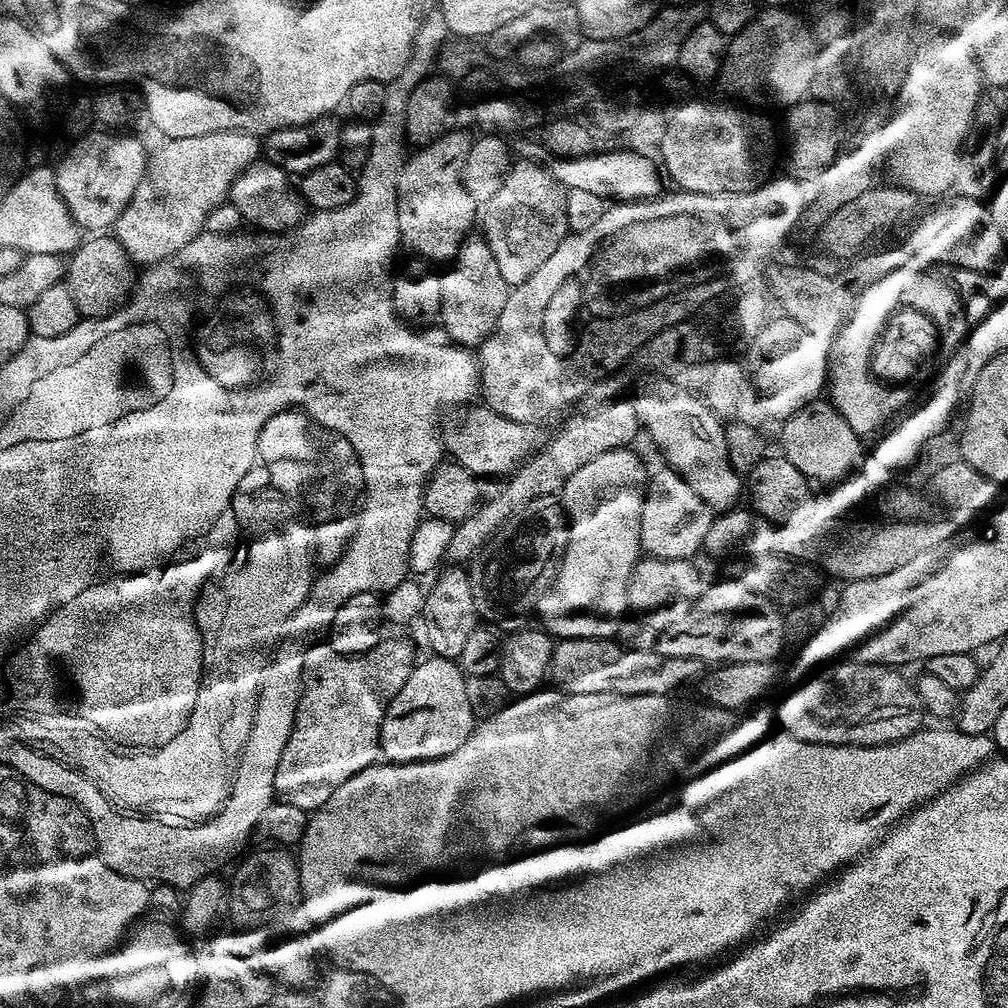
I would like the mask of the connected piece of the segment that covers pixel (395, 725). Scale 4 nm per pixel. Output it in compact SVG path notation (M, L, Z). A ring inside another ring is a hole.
M435 654L415 665L406 686L388 704L380 727L380 751L389 764L409 764L446 758L470 738L478 723L466 695L466 677L456 660Z

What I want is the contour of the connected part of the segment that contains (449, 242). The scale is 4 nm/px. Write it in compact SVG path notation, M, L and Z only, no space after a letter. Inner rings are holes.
M449 130L431 143L423 145L404 161L398 178L398 224L400 243L417 252L424 262L433 260L447 265L456 259L460 247L469 239L472 223L478 220L478 205L462 182L466 154L470 154L473 133Z

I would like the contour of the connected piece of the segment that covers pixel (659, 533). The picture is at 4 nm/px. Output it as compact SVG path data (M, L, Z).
M660 466L656 473L649 475L642 495L642 514L640 515L640 547L649 556L667 560L692 560L695 552L704 547L706 534L714 519L712 509L694 494L693 488L673 468Z

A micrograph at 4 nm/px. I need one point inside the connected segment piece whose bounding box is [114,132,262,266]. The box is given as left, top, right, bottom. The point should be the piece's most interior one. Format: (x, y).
(185, 182)

